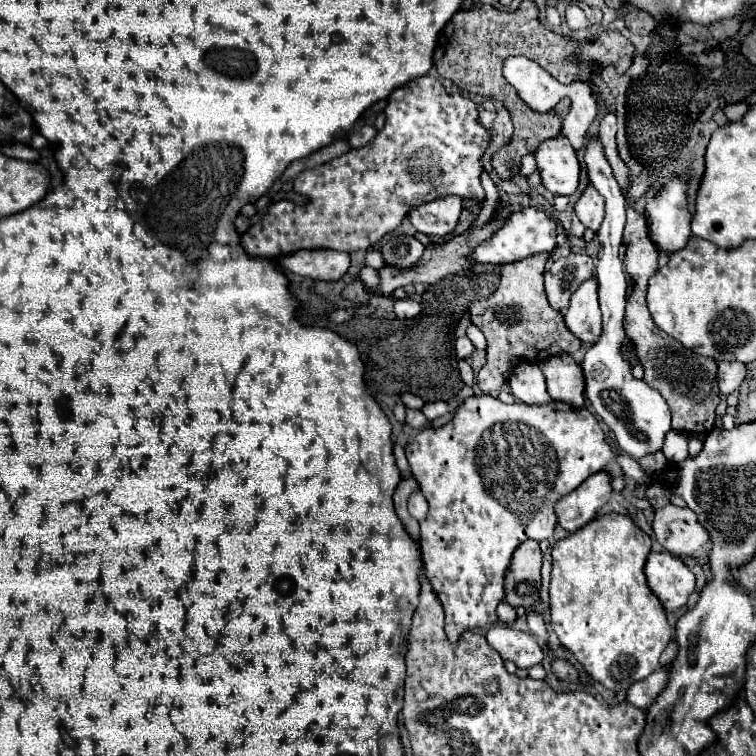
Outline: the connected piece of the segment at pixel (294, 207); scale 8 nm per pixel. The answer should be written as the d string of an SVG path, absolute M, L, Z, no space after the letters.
M422 75L418 79L412 79L390 95L386 107L386 125L372 143L314 169L302 171L294 181L294 189L306 201L294 203L284 199L274 203L264 219L252 225L242 235L242 247L248 255L268 259L278 259L278 255L284 257L300 249L336 249L352 253L356 249L368 249L378 243L386 233L394 231L402 223L410 209L422 203L430 203L446 195L458 195L462 199L476 201L484 199L486 193L480 183L480 175L484 173L482 157L490 139L492 133L484 125L480 125L478 105L470 97L446 93L438 77Z

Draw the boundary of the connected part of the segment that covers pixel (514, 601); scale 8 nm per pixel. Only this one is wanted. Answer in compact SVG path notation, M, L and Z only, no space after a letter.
M524 541L506 573L506 599L512 607L532 609L540 597L542 553L538 541Z

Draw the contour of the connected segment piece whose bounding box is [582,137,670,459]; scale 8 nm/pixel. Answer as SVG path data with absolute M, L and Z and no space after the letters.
M598 137L590 139L590 143L586 145L584 159L588 165L590 183L606 199L606 217L602 227L598 229L598 241L602 249L598 253L598 263L596 263L596 277L600 285L598 291L600 291L600 309L602 309L602 335L598 343L594 343L588 349L582 361L584 379L586 379L586 397L590 399L596 415L614 431L622 451L634 459L640 459L648 453L662 449L664 435L670 431L670 409L656 389L632 377L630 373L632 367L620 353L622 341L626 339L622 319L628 299L628 283L622 271L622 259L618 255L618 247L622 243L622 233L626 225L626 199L618 187L618 181L610 171L608 161L604 159L602 143Z

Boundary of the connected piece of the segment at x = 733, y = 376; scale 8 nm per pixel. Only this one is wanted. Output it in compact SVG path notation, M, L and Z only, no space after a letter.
M720 361L718 363L718 387L720 387L720 405L716 409L716 421L720 423L720 417L726 413L726 395L732 393L734 389L740 387L740 383L744 381L746 375L746 365L738 363L738 361Z

